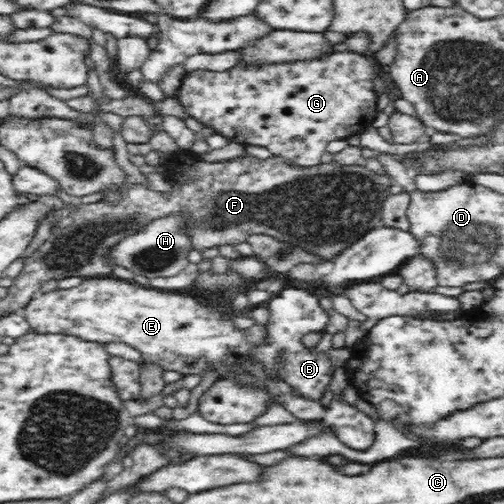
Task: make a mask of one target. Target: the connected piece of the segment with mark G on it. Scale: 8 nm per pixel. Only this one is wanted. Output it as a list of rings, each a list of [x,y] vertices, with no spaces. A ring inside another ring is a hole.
[[[333,52],[312,60],[244,63],[225,72],[202,69],[187,72],[176,98],[188,116],[213,128],[216,133],[244,146],[265,147],[273,156],[308,168],[321,163],[330,142],[348,140],[372,124],[380,109],[377,106],[377,77],[383,72],[380,65],[352,52]]]

